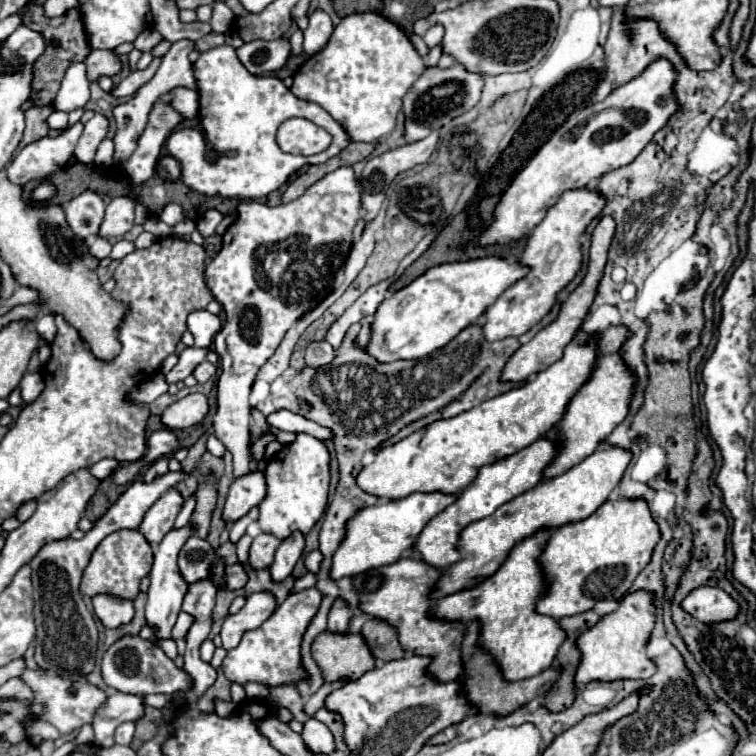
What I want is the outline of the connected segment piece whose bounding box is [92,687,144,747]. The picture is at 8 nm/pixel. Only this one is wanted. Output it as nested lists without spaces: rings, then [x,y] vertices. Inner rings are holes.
[[[106,687],[106,703],[94,715],[94,741],[102,747],[114,745],[114,729],[124,721],[142,717],[144,705],[140,695],[126,695]]]

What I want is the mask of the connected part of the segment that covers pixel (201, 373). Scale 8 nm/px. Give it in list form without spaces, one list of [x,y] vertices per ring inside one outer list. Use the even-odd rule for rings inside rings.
[[[202,361],[196,369],[194,369],[194,379],[198,381],[198,383],[206,383],[210,377],[214,377],[214,373],[216,373],[216,365],[212,365],[212,363],[208,363],[208,361]]]

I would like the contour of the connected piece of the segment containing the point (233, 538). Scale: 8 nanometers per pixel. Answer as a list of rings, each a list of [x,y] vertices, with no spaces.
[[[254,507],[250,513],[246,513],[240,521],[236,521],[232,527],[230,527],[230,543],[238,543],[238,539],[246,533],[246,527],[250,523],[258,521],[258,507]]]

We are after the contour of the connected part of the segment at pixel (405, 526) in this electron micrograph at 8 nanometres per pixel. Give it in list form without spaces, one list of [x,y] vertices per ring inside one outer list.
[[[412,493],[398,501],[384,501],[372,507],[360,509],[350,523],[346,523],[346,535],[342,543],[338,545],[338,551],[332,557],[330,577],[334,581],[342,577],[354,577],[368,569],[378,569],[382,565],[390,565],[400,559],[402,551],[410,549],[414,545],[414,539],[418,537],[418,531],[434,517],[442,507],[448,507],[454,501],[454,495],[444,493]]]

